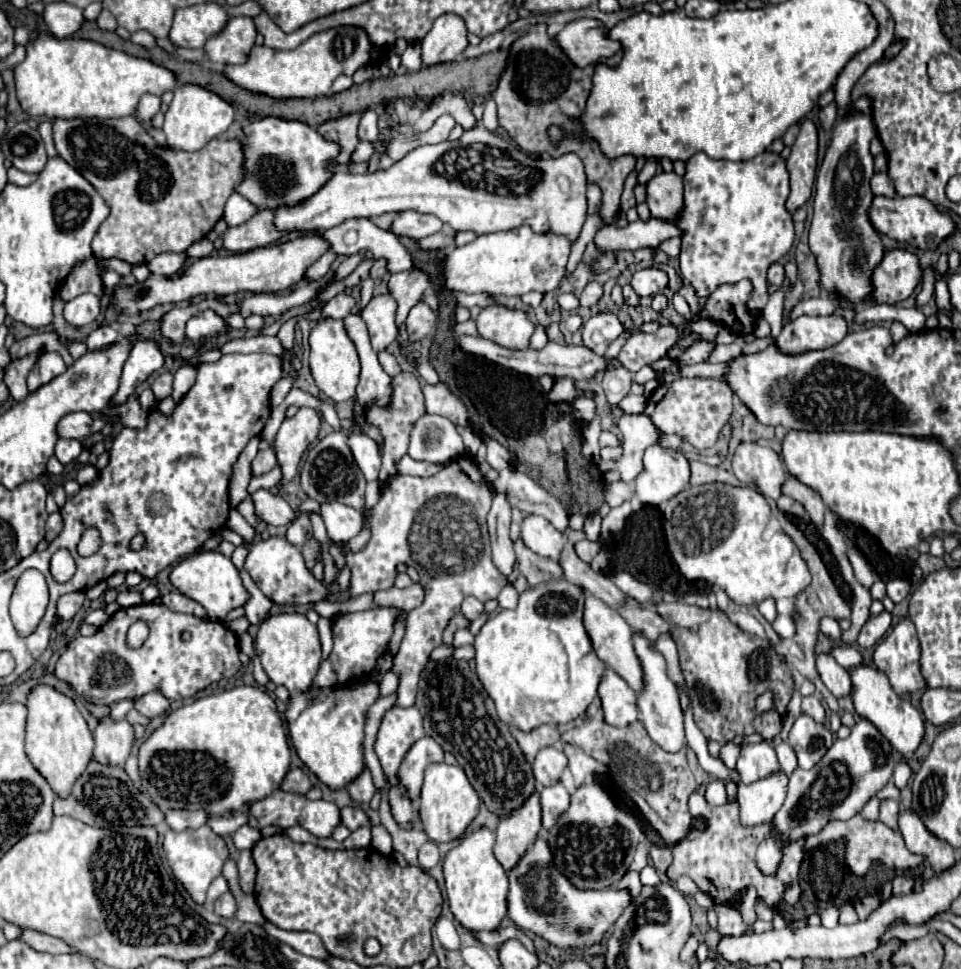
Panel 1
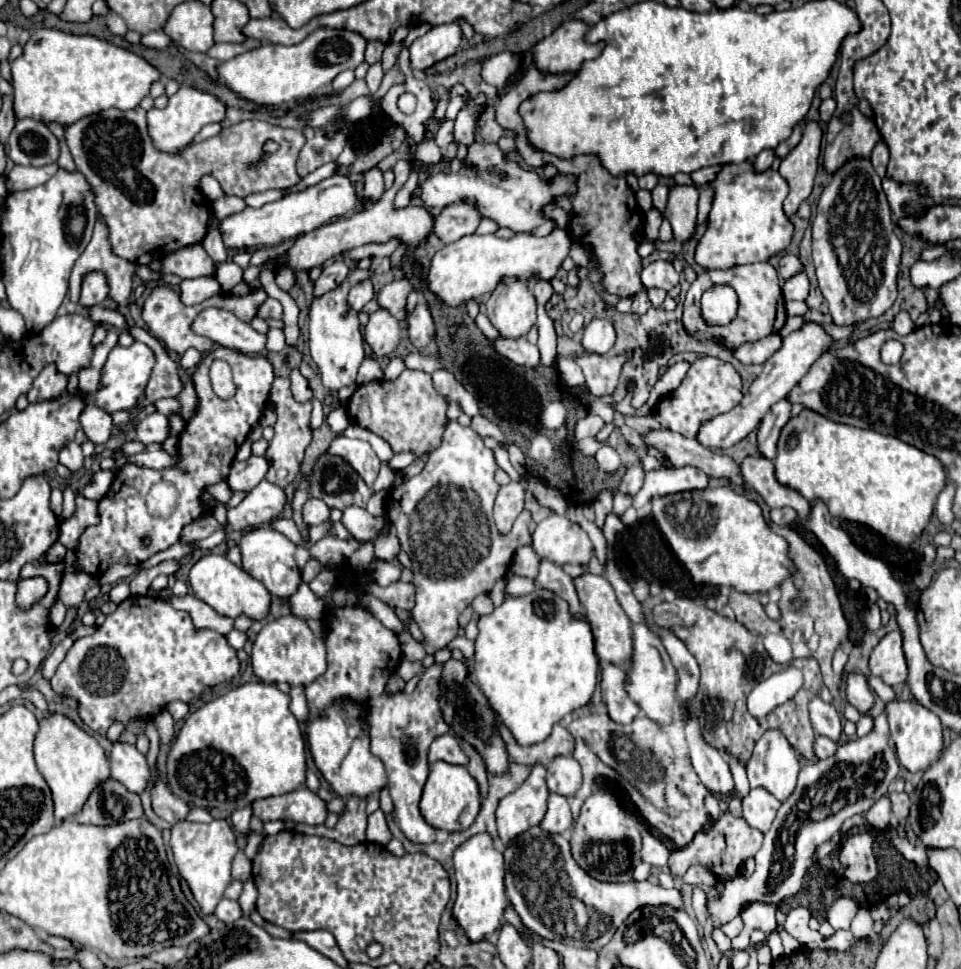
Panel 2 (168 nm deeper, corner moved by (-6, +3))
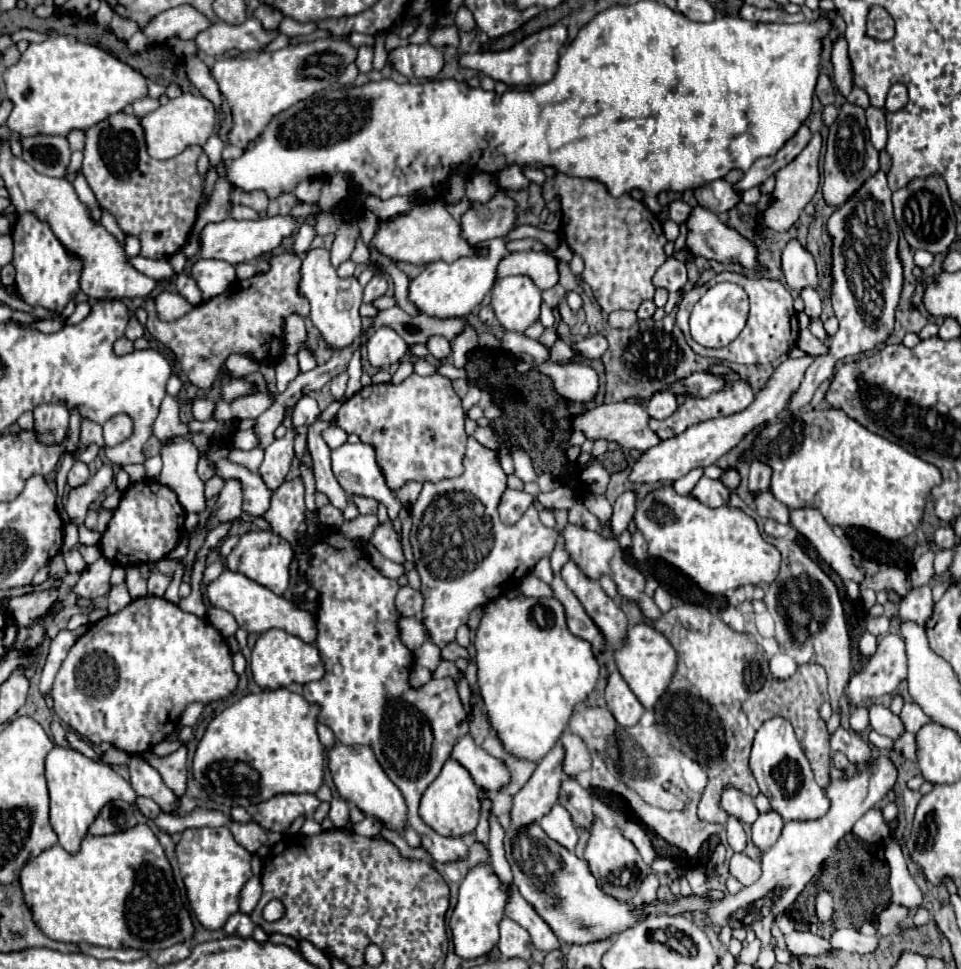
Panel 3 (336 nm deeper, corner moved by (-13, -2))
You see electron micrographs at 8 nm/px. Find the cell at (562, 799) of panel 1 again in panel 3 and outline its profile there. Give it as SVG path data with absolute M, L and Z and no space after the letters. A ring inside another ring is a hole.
M553 805L551 811L541 817L539 825L553 841L557 841L559 845L563 845L569 851L575 851L579 837L577 837L577 829L575 829L567 809L563 809L561 805Z

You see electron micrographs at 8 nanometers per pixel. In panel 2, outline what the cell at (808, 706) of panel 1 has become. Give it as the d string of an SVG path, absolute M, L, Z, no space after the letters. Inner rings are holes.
M818 696L810 702L808 708L810 708L810 720L812 720L814 732L828 736L832 740L838 740L842 732L842 724L840 724L836 708L828 702L822 702Z

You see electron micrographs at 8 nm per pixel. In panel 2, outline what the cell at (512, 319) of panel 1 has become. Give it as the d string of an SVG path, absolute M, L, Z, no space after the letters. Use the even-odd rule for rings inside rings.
M506 278L486 302L492 326L504 338L522 338L536 324L536 300L522 280Z

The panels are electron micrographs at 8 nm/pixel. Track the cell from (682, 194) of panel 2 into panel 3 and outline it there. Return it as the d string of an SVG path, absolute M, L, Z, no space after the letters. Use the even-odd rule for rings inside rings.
M695 207L689 221L687 221L687 247L699 255L699 257L705 257L705 259L715 259L723 265L727 263L739 263L741 267L745 269L751 269L751 271L761 271L761 265L757 261L757 247L747 239L743 237L739 231L727 227L725 223L721 223L721 219L711 213L709 209L705 207Z

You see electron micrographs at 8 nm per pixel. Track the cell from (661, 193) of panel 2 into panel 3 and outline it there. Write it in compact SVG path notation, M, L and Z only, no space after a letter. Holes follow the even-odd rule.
M673 201L669 205L669 217L675 221L675 223L685 223L691 215L691 205L687 205L685 201Z

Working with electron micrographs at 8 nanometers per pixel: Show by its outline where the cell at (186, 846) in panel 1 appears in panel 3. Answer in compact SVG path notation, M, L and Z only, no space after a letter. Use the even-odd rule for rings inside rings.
M203 827L183 831L177 843L177 861L195 917L205 929L221 929L227 917L239 911L239 893L251 879L251 853L231 837L227 827Z

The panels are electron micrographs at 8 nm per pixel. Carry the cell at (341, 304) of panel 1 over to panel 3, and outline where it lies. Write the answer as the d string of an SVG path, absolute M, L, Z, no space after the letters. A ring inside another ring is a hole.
M375 275L375 277L369 281L369 285L365 287L363 301L365 301L365 303L371 303L373 299L381 297L385 291L387 291L387 279L385 279L383 275Z

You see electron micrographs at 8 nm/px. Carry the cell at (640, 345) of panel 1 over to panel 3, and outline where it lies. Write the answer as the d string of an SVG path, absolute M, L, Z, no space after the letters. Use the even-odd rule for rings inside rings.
M557 339L551 345L551 361L555 361L555 363L571 363L573 355L577 355L577 351L571 345L563 343L561 339Z

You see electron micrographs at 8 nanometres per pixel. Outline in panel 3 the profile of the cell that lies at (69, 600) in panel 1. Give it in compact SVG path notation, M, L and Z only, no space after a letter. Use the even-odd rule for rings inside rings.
M99 557L93 565L87 565L73 591L77 593L77 597L89 597L89 599L107 595L107 591L111 589L111 571L113 571L111 561Z

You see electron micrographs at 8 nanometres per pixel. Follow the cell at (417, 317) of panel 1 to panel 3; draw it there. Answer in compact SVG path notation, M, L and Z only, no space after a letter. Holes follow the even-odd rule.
M431 337L429 343L427 343L427 349L441 363L445 363L447 357L451 355L451 343L447 339L443 339L443 337Z

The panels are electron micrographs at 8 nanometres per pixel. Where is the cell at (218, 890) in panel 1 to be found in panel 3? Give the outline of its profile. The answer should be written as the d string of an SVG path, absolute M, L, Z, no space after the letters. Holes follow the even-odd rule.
M251 877L241 891L241 911L251 913L257 905L259 897L261 897L261 881L259 881L259 877Z

